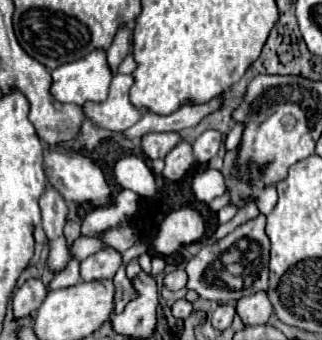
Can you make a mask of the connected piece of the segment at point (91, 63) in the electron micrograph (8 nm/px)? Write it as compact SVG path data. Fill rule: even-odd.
M93 50L81 60L63 64L53 70L51 94L59 102L83 104L83 100L105 100L113 72L107 64L105 50Z

